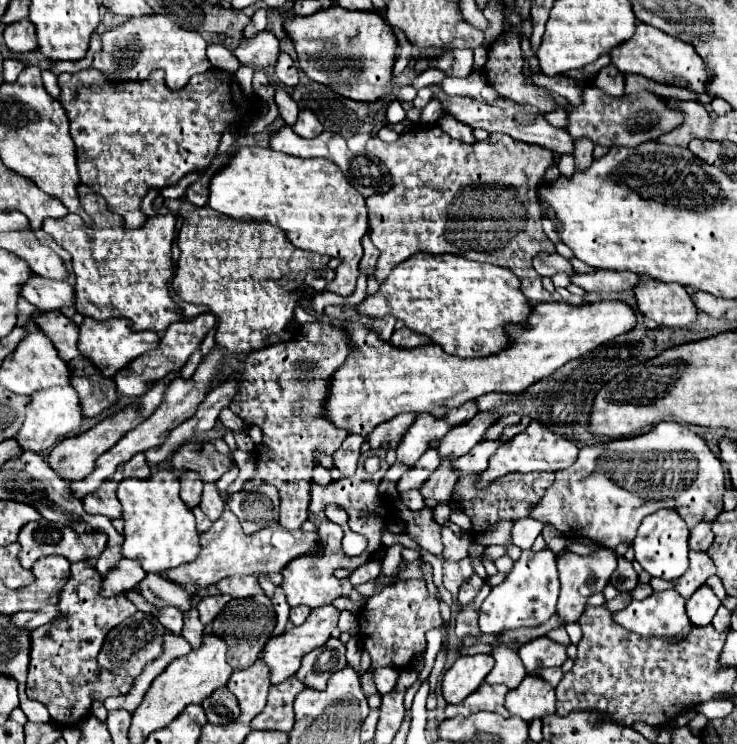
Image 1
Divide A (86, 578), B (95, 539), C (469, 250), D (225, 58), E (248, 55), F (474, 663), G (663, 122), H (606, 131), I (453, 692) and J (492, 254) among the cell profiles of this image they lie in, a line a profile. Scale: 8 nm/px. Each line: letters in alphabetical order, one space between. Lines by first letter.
A
B
C J
D
E
F I
G H

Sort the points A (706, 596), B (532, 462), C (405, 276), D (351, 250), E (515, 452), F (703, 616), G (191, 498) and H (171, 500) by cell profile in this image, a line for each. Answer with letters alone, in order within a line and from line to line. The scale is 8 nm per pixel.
A F
B E
C
D
G
H

